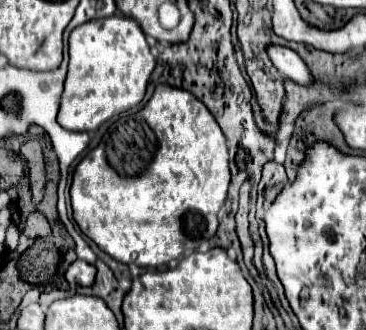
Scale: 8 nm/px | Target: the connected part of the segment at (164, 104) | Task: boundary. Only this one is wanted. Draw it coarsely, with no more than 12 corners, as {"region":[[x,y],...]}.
{"region":[[159,84],[77,164],[73,218],[157,268],[217,232],[225,136]]}

